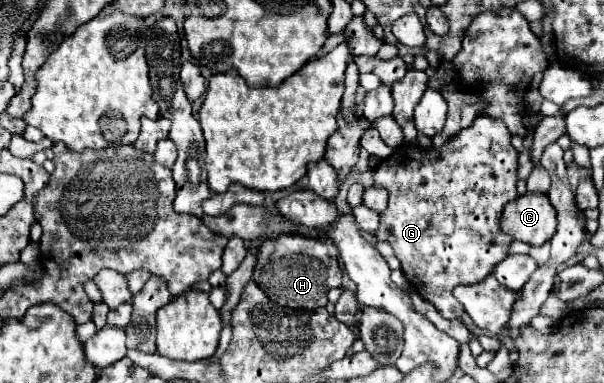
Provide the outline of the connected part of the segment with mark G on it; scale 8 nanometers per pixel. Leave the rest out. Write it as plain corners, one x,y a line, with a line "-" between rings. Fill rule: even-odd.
477,116
469,128
453,136
453,142
449,142
445,150
423,150
403,144
373,170
375,186
389,192
389,206
381,214
381,222
375,234
379,240
385,240
393,246
395,256
401,262
401,270
411,282
413,290
431,302
443,318
453,320
463,314
463,306
451,294
455,286
485,280
493,266
509,254
509,244
513,238
501,232
499,218
503,206
517,198
515,168
517,150
511,146
509,130
505,130
501,122
493,122
493,118

